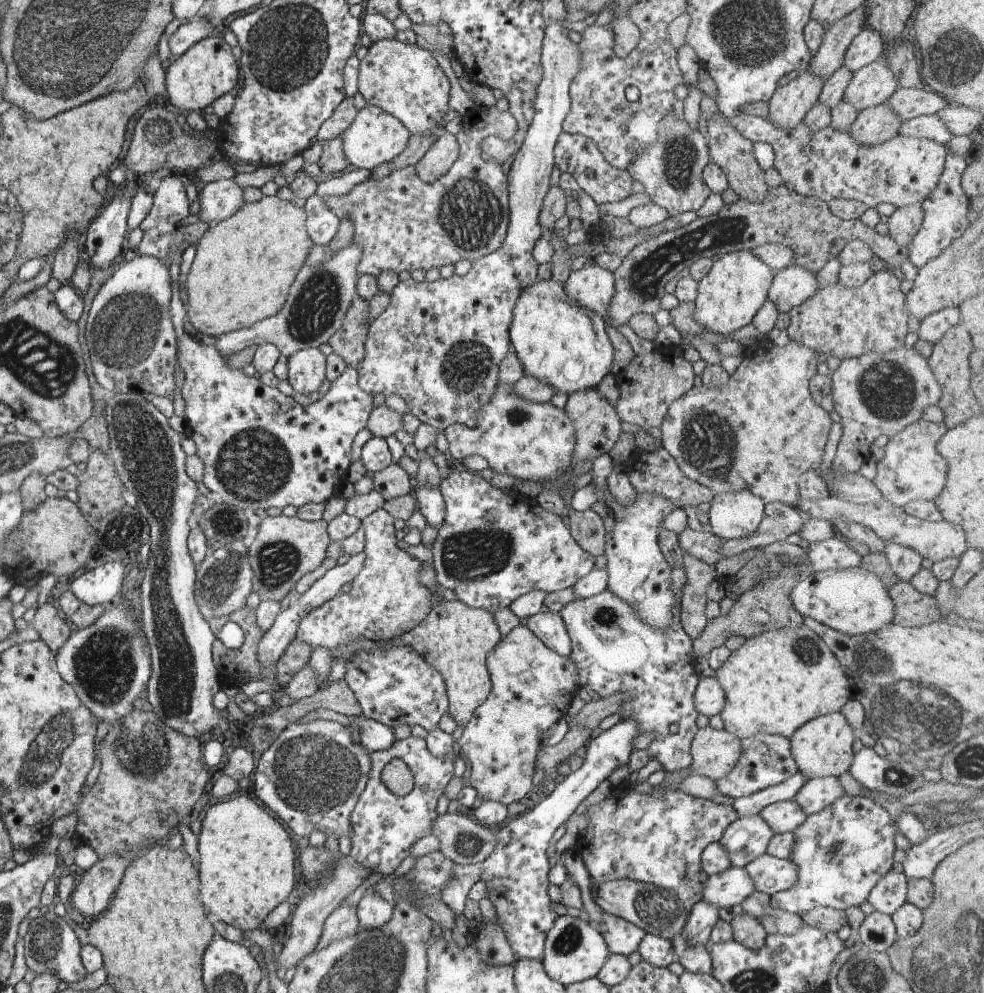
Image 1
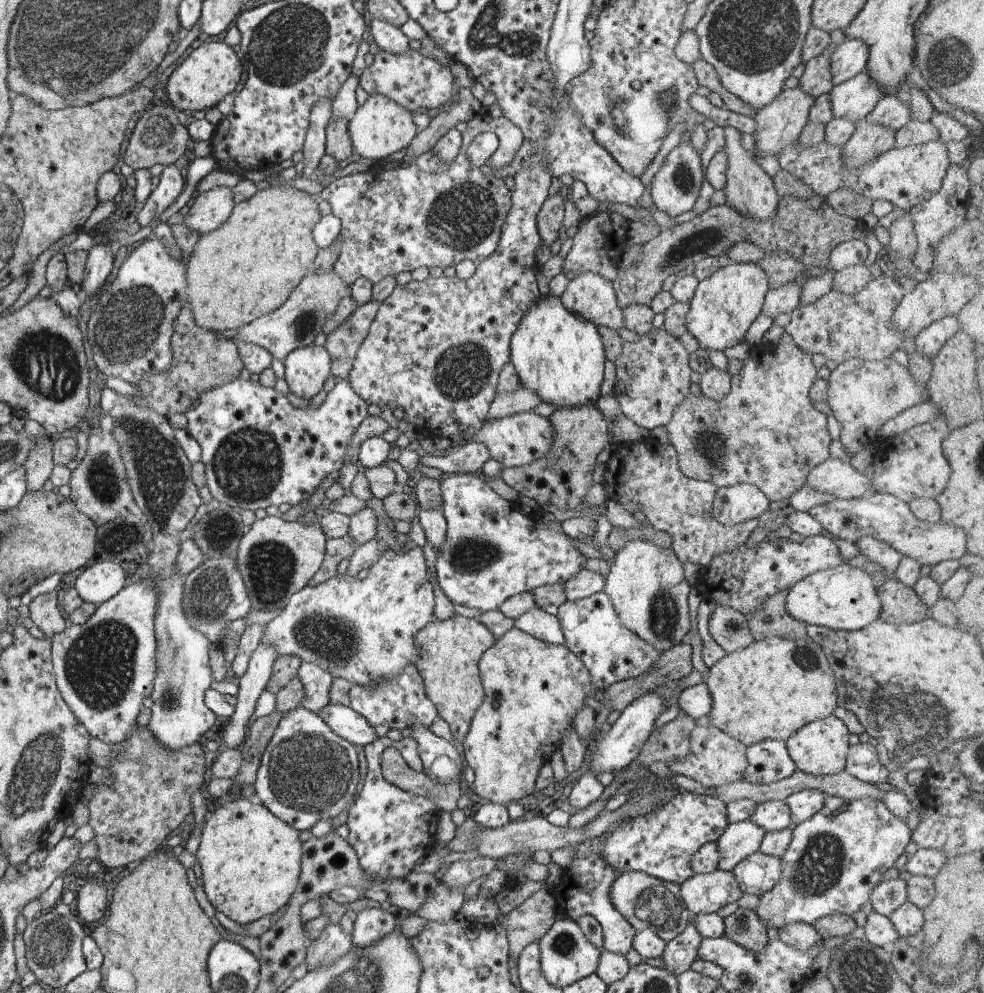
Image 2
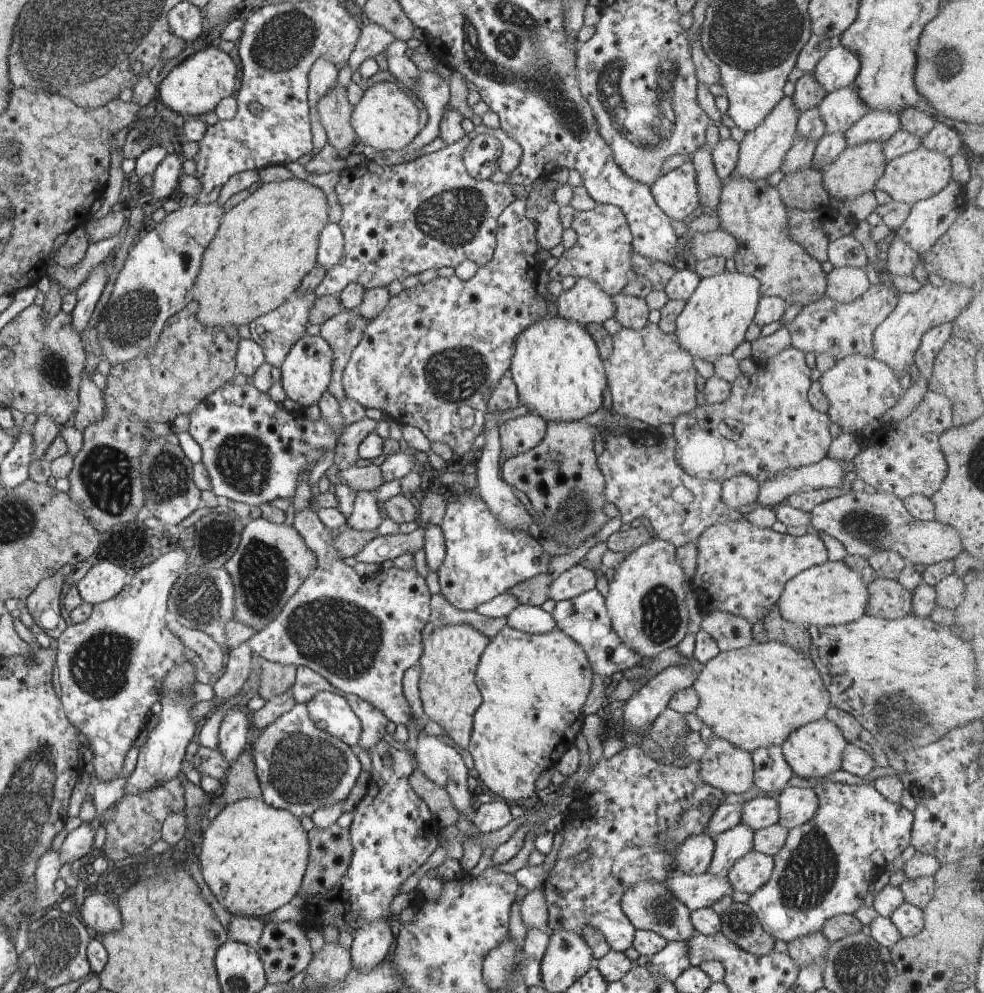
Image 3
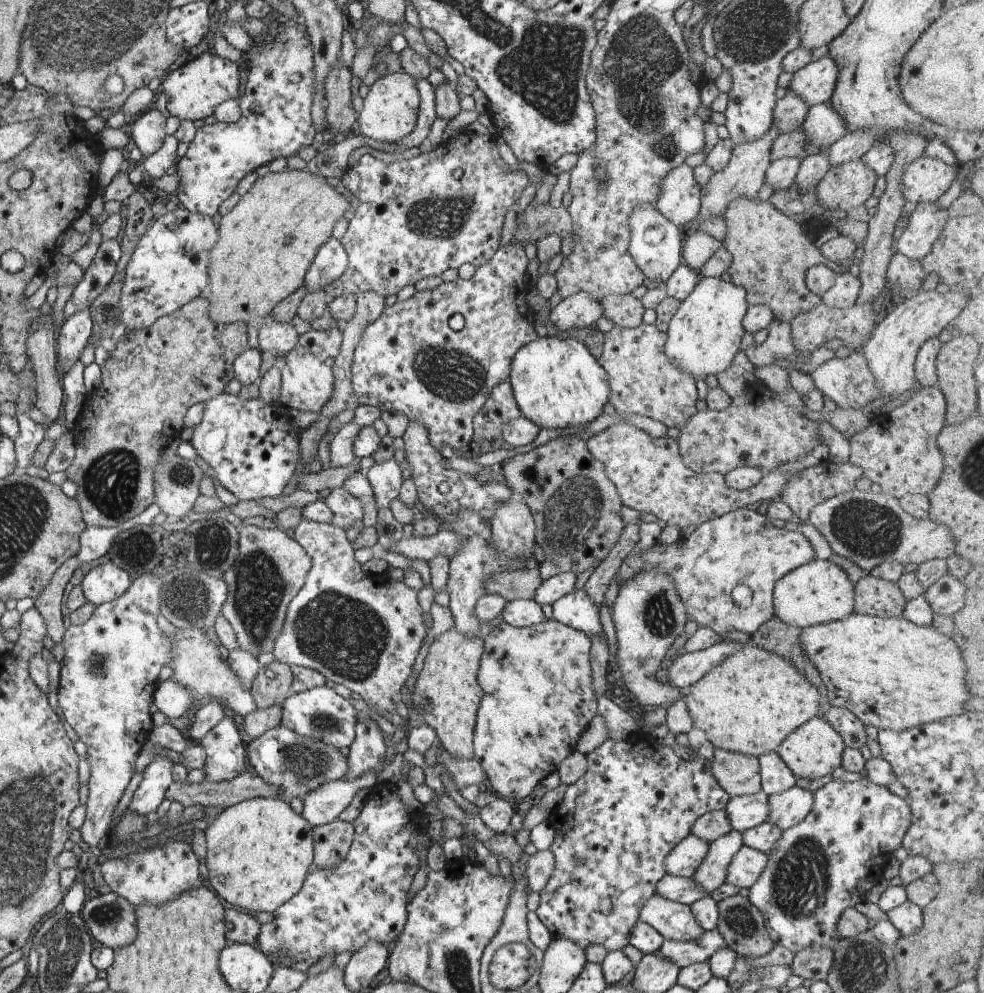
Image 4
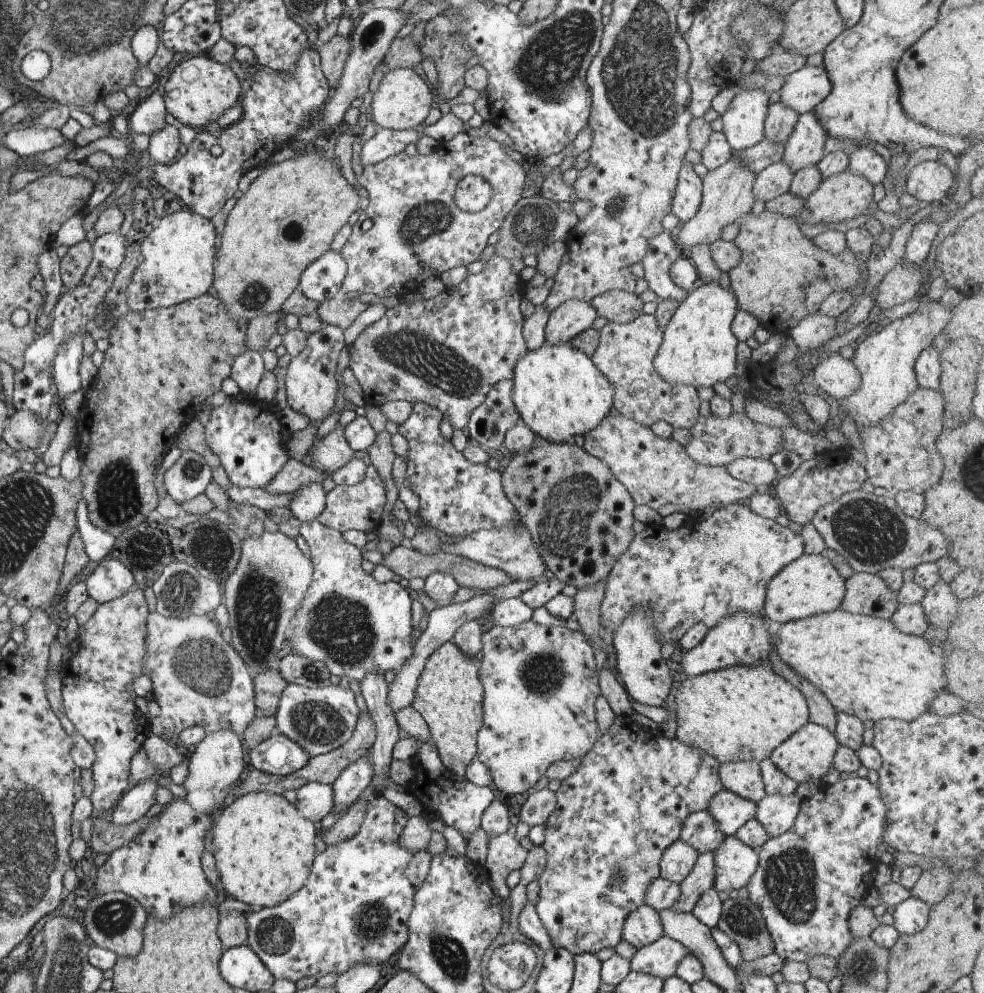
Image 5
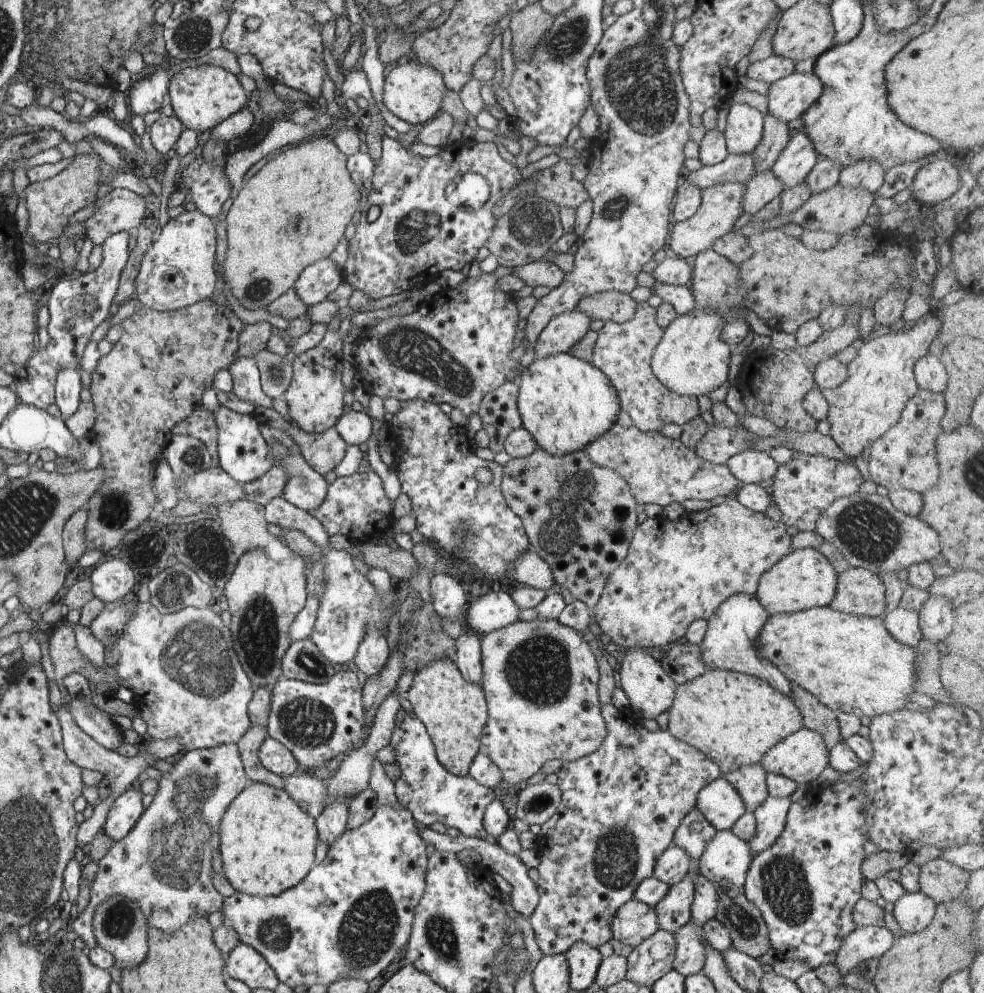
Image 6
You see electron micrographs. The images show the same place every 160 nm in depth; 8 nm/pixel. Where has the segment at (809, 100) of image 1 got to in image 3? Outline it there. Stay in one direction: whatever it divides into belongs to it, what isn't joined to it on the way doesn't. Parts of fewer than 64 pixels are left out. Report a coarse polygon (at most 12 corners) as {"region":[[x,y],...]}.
{"region":[[784,96],[739,142],[732,177],[766,179],[797,136]]}

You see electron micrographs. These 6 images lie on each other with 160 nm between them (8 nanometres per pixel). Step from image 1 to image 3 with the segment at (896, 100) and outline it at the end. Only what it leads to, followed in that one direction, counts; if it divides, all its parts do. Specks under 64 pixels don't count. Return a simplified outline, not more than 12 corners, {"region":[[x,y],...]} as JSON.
{"region":[[870,111],[846,132],[847,147],[885,143],[901,128],[899,114]]}

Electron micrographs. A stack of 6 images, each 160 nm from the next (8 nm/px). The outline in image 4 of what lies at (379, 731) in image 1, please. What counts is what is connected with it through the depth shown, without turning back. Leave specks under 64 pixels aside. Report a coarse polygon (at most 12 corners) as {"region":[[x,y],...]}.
{"region":[[322,685],[282,702],[282,724],[347,751],[356,708]]}

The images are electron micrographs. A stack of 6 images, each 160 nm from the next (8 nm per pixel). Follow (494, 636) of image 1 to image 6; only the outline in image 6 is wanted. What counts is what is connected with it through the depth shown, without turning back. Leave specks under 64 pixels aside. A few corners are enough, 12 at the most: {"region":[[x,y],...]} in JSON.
{"region":[[432,660],[405,696],[440,764],[469,775],[489,720],[483,688]]}

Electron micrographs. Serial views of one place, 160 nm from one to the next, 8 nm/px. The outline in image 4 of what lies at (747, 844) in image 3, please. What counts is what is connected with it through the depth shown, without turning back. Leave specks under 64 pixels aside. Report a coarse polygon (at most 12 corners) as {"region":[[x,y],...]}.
{"region":[[734,829],[709,843],[691,878],[710,895],[742,845]]}

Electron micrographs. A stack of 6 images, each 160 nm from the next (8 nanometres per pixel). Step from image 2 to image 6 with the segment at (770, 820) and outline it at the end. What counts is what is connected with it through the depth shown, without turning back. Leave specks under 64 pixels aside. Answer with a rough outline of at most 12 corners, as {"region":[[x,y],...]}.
{"region":[[725,778],[700,792],[696,809],[718,831],[746,812]]}

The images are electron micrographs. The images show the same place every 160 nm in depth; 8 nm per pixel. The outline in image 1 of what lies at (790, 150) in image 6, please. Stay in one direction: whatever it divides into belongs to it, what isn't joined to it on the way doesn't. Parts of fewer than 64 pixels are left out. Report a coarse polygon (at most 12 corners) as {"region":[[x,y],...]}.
{"region":[[884,56],[857,70],[843,101],[859,112],[899,88]]}

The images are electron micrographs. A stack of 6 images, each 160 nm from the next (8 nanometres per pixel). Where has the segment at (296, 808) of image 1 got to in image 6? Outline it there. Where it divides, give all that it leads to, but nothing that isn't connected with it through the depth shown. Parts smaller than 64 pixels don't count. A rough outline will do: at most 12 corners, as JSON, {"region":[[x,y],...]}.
{"region":[[267,737],[260,764],[282,778],[298,772],[298,762],[284,744]]}

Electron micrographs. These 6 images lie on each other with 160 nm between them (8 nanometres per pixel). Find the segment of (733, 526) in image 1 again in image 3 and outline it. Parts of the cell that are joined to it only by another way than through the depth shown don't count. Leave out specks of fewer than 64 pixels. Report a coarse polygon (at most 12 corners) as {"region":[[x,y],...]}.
{"region":[[750,475],[723,480],[721,497],[735,509],[757,506],[760,483]]}

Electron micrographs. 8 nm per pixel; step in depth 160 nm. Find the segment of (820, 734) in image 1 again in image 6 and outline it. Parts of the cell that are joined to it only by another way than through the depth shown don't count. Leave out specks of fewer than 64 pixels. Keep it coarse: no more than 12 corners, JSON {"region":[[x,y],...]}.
{"region":[[803,727],[770,748],[767,775],[814,784],[829,766],[820,732]]}

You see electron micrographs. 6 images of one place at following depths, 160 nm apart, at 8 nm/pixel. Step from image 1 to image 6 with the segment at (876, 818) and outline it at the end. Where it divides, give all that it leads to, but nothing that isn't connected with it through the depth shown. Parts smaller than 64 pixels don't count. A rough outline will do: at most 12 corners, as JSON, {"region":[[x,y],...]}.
{"region":[[861,777],[814,785],[753,858],[771,947],[812,970],[856,929]]}

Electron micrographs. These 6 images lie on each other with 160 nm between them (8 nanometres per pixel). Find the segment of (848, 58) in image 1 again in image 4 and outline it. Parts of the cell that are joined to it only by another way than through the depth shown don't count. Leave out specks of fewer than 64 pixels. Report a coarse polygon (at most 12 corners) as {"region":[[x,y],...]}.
{"region":[[826,55],[797,70],[788,90],[809,106],[831,100],[838,65]]}

